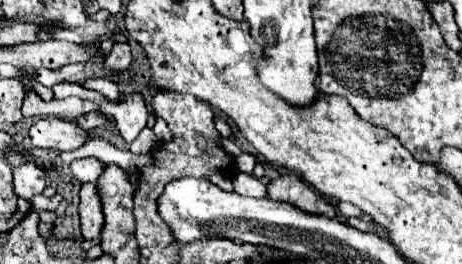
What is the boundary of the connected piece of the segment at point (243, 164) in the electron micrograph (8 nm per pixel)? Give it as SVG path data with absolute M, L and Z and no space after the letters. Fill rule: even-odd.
M241 153L241 155L235 159L235 163L237 163L237 169L239 169L239 171L251 173L253 167L255 167L255 157L249 155L249 153Z

